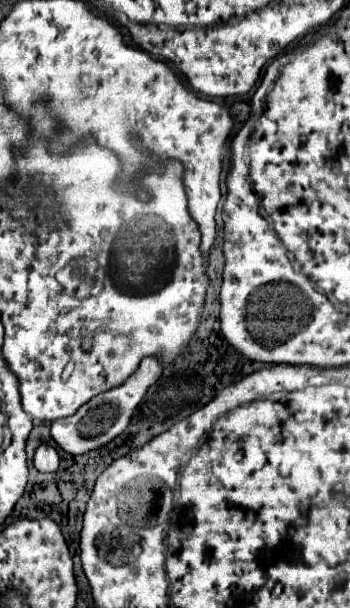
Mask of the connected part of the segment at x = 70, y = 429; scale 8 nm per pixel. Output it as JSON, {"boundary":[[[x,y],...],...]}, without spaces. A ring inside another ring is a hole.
{"boundary":[[[145,357],[141,361],[139,369],[135,371],[135,375],[131,375],[123,385],[119,385],[111,391],[105,391],[101,395],[95,395],[75,415],[55,421],[51,425],[51,437],[57,441],[57,445],[61,449],[65,449],[71,455],[81,455],[81,453],[87,453],[87,451],[107,445],[117,435],[121,435],[123,429],[129,425],[133,411],[137,409],[137,405],[143,399],[143,395],[147,393],[147,389],[161,377],[161,371],[163,369],[155,357]]]}

